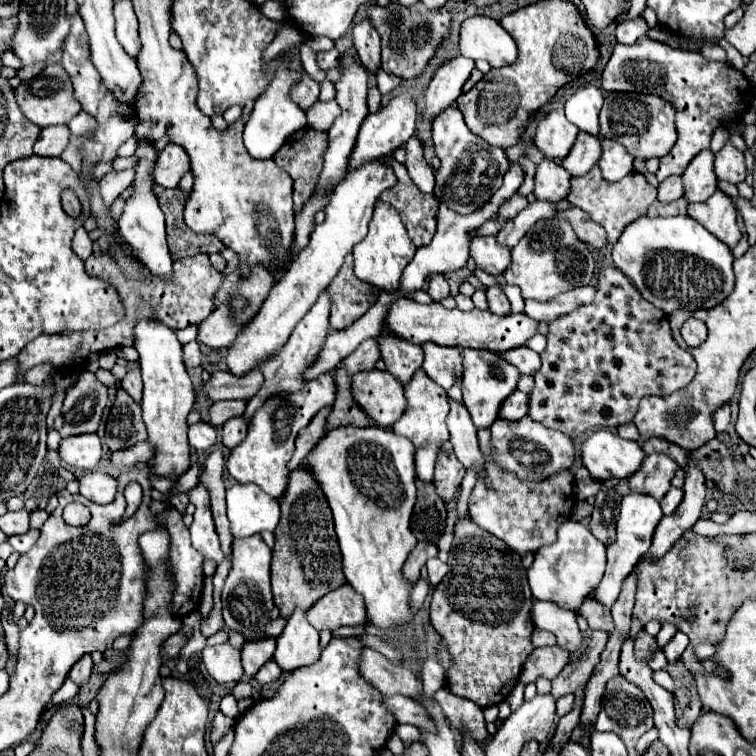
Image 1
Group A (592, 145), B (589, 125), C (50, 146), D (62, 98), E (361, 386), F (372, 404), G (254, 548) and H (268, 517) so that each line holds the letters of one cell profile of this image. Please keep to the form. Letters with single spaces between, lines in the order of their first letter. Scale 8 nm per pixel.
A
B
C
D
E F
G
H

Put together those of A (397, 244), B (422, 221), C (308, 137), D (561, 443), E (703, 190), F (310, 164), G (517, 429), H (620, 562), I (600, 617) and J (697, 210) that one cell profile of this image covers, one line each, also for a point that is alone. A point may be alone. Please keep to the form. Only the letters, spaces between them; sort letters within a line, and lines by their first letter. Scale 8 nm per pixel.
A
B
C F
D G
E
H
I
J

